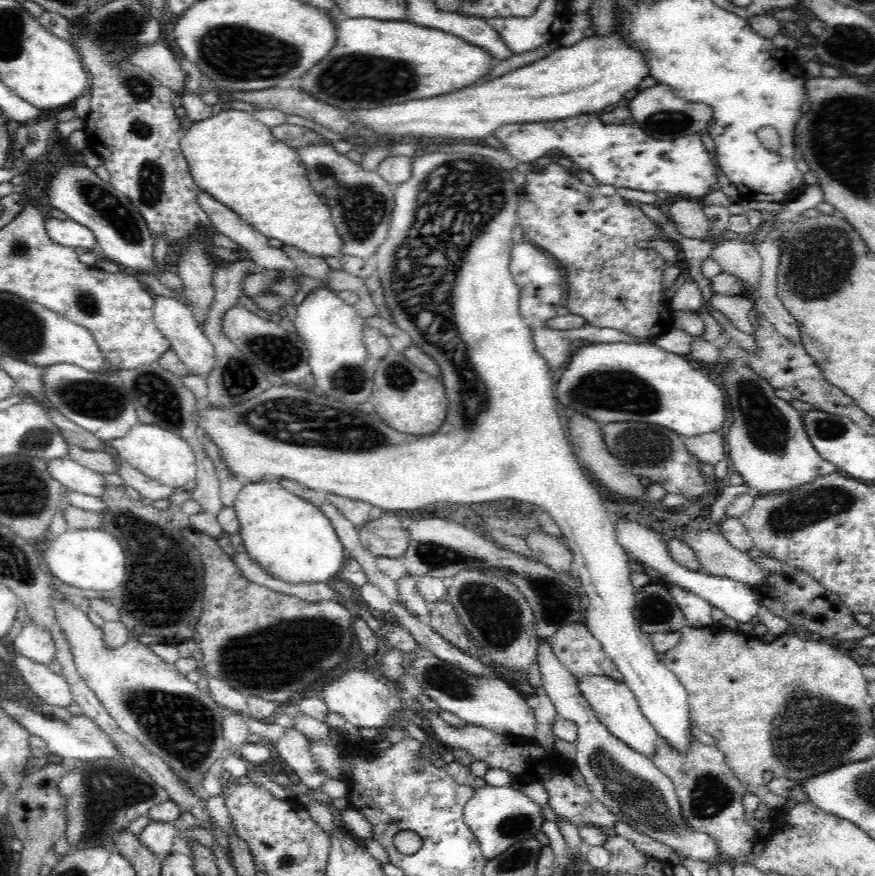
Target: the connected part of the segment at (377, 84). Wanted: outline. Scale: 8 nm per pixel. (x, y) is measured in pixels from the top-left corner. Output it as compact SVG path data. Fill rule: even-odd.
M349 17L335 26L335 40L336 46L328 52L328 56L302 76L302 84L299 88L302 88L305 94L310 94L312 98L346 112L404 104L406 100L430 99L452 93L483 81L483 77L491 69L492 56L487 50L468 44L452 33L418 26L410 20Z

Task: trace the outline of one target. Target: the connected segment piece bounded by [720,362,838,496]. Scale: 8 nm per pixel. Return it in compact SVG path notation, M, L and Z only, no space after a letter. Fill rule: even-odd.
M734 362L720 370L722 390L730 406L729 456L736 471L754 496L785 491L813 478L838 473L834 464L824 460L814 448L802 421L801 411L776 396L775 388L746 364L734 368Z

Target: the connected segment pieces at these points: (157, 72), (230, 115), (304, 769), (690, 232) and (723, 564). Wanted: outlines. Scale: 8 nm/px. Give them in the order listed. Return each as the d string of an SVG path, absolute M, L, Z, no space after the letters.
M154 44L154 48L138 52L138 64L142 64L147 73L158 79L171 92L182 94L182 88L186 84L186 72L180 68L180 64L176 64L176 58L168 48Z
M228 109L226 111L221 111L215 116L212 115L202 122L194 122L194 124L185 126L185 134L180 140L180 148L182 154L186 157L186 162L188 163L188 168L190 174L192 175L194 184L202 189L203 192L210 194L215 200L218 200L221 204L224 204L227 208L230 208L233 212L236 212L240 216L242 221L246 222L250 227L258 230L266 239L276 239L282 242L284 245L290 245L298 250L303 250L308 252L311 256L316 256L322 259L328 257L342 259L345 254L342 252L343 238L339 236L337 228L333 224L333 218L331 216L330 208L322 202L321 197L317 196L314 188L310 186L311 182L306 178L306 168L302 168L302 159L298 160L299 154L296 149L289 147L282 141L276 139L274 135L270 132L267 126L264 126L261 122L258 122L252 112L241 111L236 109Z
M294 728L287 729L284 733L285 736L275 746L279 758L286 763L288 770L292 769L299 776L304 786L312 791L320 791L328 780L311 752L311 742Z
M673 196L670 206L671 222L685 238L710 240L713 230L712 222L703 212L700 202L688 201L686 198Z
M718 529L692 530L680 540L694 550L706 574L726 577L751 589L766 580L766 571L746 553L730 545Z

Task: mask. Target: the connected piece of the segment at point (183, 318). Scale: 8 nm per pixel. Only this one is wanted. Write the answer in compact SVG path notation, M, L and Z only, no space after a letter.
M154 295L154 322L156 322L157 328L161 330L161 334L170 342L171 349L186 365L191 374L208 376L212 372L216 362L214 346L201 330L194 310L175 298Z

